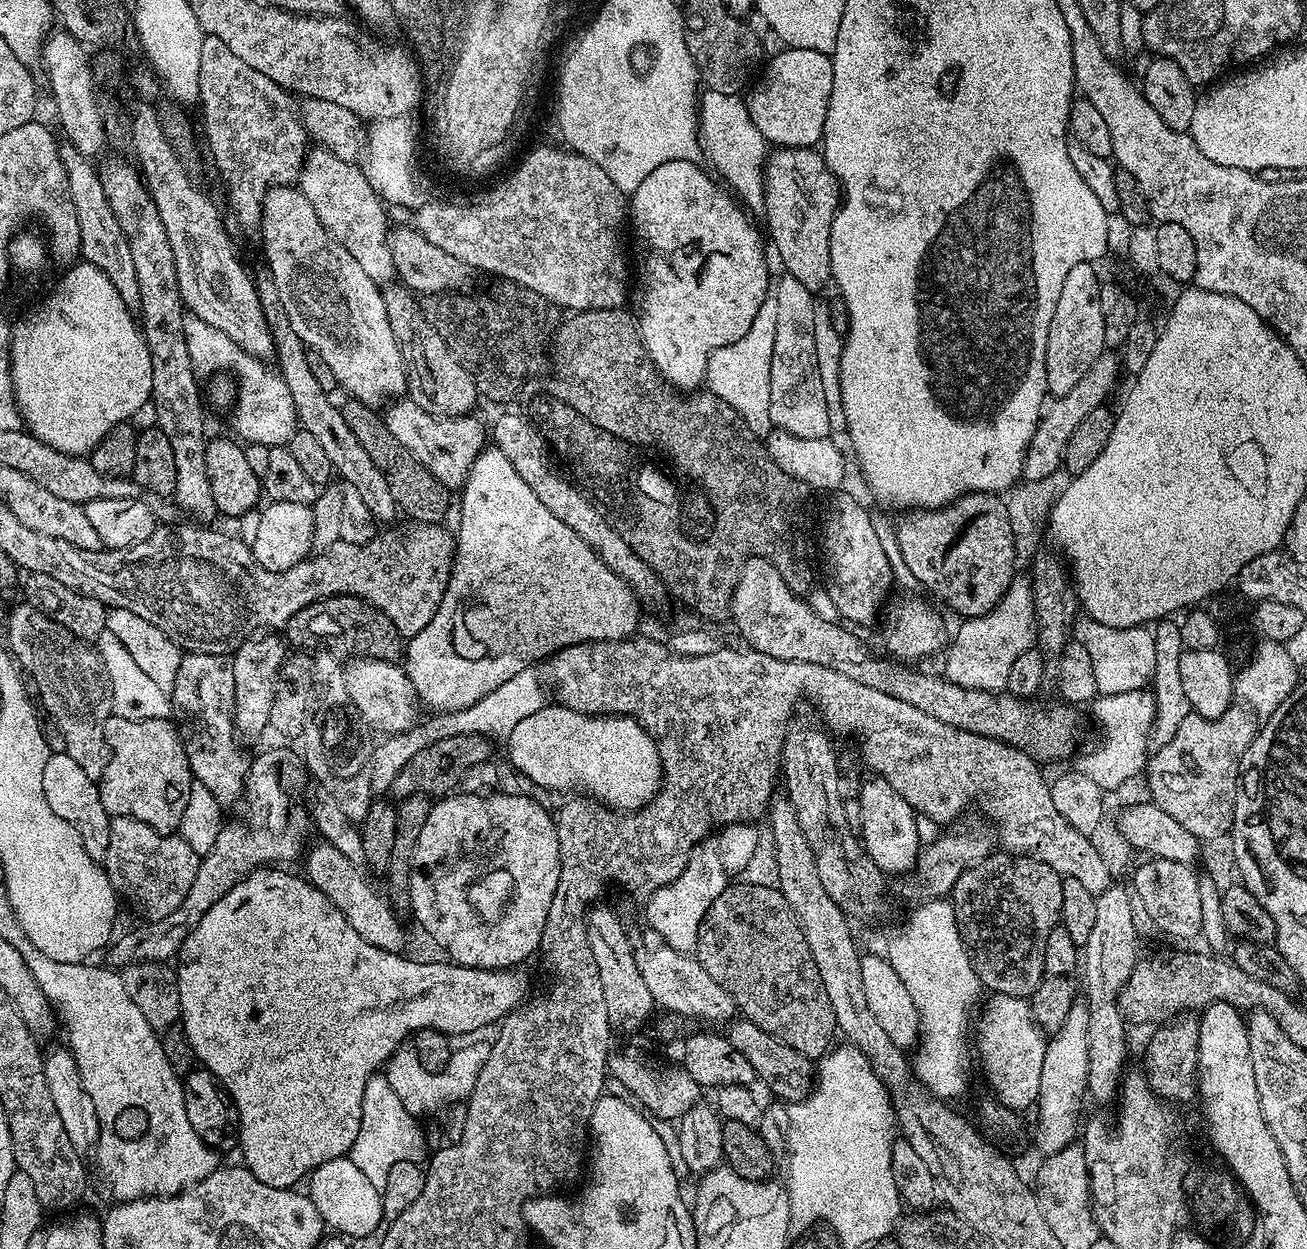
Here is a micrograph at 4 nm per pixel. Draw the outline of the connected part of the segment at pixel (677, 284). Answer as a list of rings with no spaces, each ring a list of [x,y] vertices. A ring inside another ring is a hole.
[[[671,160],[658,170],[650,170],[646,178],[642,178],[642,186],[630,193],[630,228],[636,231],[636,240],[640,243],[640,312],[638,311],[638,327],[648,357],[657,372],[676,390],[696,390],[705,383],[708,374],[708,359],[714,350],[722,346],[730,346],[730,342],[738,342],[758,314],[758,306],[770,295],[770,276],[768,280],[768,260],[764,257],[764,244],[760,241],[760,232],[751,224],[749,213],[738,203],[737,197],[727,187],[715,184],[700,169],[699,163],[690,160]]]

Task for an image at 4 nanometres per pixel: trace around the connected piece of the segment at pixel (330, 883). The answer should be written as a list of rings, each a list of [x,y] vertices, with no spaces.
[[[326,842],[319,843],[313,848],[311,845],[302,860],[305,868],[303,871],[310,883],[318,890],[322,890],[322,894],[326,894],[326,898],[330,898],[330,902],[334,902],[338,910],[342,910],[342,918],[346,918],[346,922],[354,926],[358,938],[366,938],[366,942],[370,942],[370,946],[378,950],[403,953],[405,951],[404,928],[400,925],[401,917],[396,909],[385,897],[383,900],[372,889],[371,882],[360,873],[361,869],[357,864],[350,862],[350,858],[346,858],[346,854],[334,850],[334,846]]]

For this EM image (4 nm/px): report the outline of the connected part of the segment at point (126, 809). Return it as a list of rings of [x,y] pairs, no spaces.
[[[115,714],[104,724],[104,740],[109,746],[108,765],[98,781],[102,806],[108,815],[129,816],[138,822],[146,822],[156,832],[172,834],[182,822],[186,802],[190,798],[190,786],[194,783],[192,767],[186,758],[184,741],[180,738],[177,725],[171,719],[131,720]]]

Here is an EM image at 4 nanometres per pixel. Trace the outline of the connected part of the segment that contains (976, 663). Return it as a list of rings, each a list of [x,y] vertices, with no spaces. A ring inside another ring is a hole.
[[[1027,575],[1013,576],[1006,594],[984,616],[970,616],[950,640],[947,649],[948,661],[942,669],[943,675],[952,684],[960,684],[965,690],[1003,693],[1008,687],[1010,666],[1014,658],[1030,650],[1038,640],[1038,621],[1035,610],[1035,595],[1032,582]],[[952,646],[952,649],[950,649]]]

